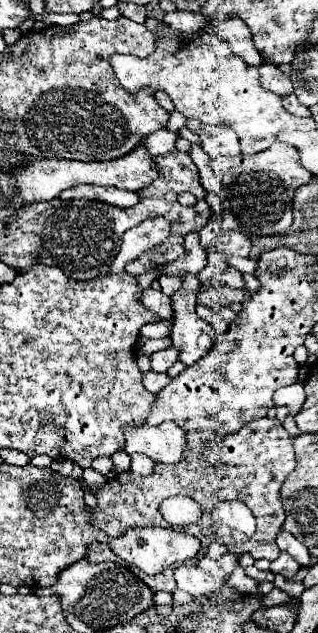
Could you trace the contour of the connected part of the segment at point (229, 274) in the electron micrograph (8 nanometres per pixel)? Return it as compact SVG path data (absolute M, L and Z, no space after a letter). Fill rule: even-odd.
M226 268L224 272L215 274L211 281L202 284L200 288L208 288L210 285L217 286L217 284L228 284L228 286L233 289L245 287L242 272L238 272L238 270L234 270L234 268Z

